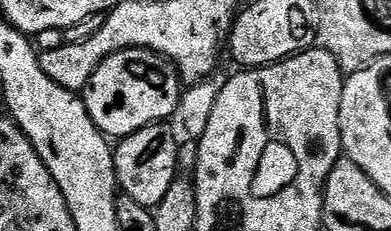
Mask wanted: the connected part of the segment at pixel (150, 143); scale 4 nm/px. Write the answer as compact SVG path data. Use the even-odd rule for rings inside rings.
M169 125L145 126L121 139L114 150L114 167L118 185L125 197L136 200L136 204L155 208L160 204L175 179L179 177L178 154L180 148L172 136Z

